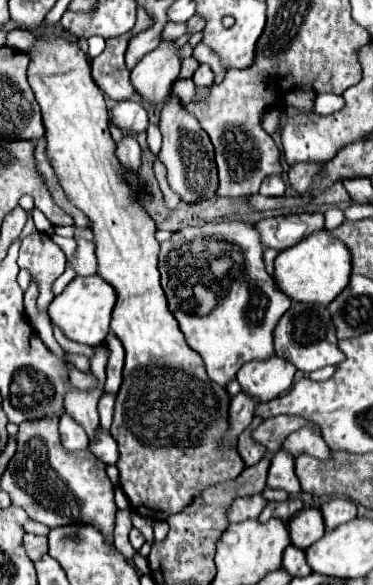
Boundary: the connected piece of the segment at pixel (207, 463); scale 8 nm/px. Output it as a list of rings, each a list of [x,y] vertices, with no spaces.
[[[41,35],[39,43],[27,53],[31,55],[27,75],[43,113],[47,155],[71,203],[77,205],[91,219],[91,231],[95,233],[97,245],[95,253],[99,263],[99,275],[117,291],[117,305],[113,309],[111,331],[119,335],[119,341],[125,347],[125,369],[123,383],[115,399],[115,419],[111,425],[111,435],[115,437],[115,441],[119,435],[117,469],[121,477],[121,489],[129,497],[133,511],[149,519],[167,521],[167,517],[179,513],[195,497],[197,491],[209,487],[209,483],[235,479],[245,469],[245,463],[239,457],[237,447],[225,445],[223,439],[229,431],[231,397],[225,391],[225,387],[213,383],[207,377],[203,359],[191,347],[187,347],[177,319],[167,307],[165,293],[159,285],[159,243],[155,239],[155,223],[149,217],[149,213],[133,201],[131,189],[127,187],[127,183],[123,183],[123,175],[119,175],[121,163],[115,157],[115,141],[111,139],[107,129],[109,115],[105,109],[105,99],[91,77],[85,53],[75,43],[45,35]]]

